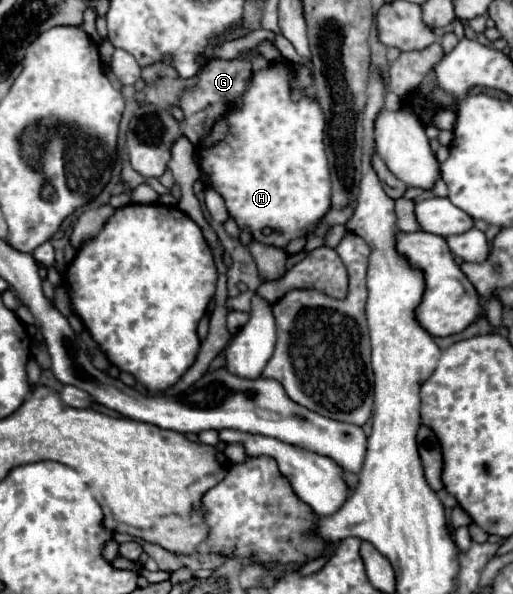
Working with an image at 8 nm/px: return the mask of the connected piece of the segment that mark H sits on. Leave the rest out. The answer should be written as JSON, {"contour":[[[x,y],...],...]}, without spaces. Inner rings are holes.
{"contour":[[[278,61],[278,63],[272,63],[270,69],[264,69],[260,73],[254,73],[252,79],[250,79],[250,85],[244,93],[244,103],[242,103],[242,109],[232,109],[230,113],[226,113],[224,119],[220,119],[212,133],[202,141],[202,151],[200,151],[200,169],[210,177],[210,185],[224,197],[226,201],[226,207],[230,211],[230,217],[236,219],[238,227],[248,227],[252,233],[254,233],[254,239],[260,241],[260,243],[266,243],[266,245],[274,245],[274,247],[286,247],[288,241],[300,237],[300,235],[306,235],[310,229],[316,227],[316,223],[320,221],[320,217],[328,211],[328,207],[331,206],[331,174],[326,155],[326,147],[324,143],[326,131],[326,123],[324,123],[324,117],[322,117],[322,109],[318,109],[318,103],[308,99],[308,97],[302,97],[300,101],[292,103],[290,101],[290,65],[284,63],[284,61]],[[262,229],[270,229],[268,235],[262,233]]]}

